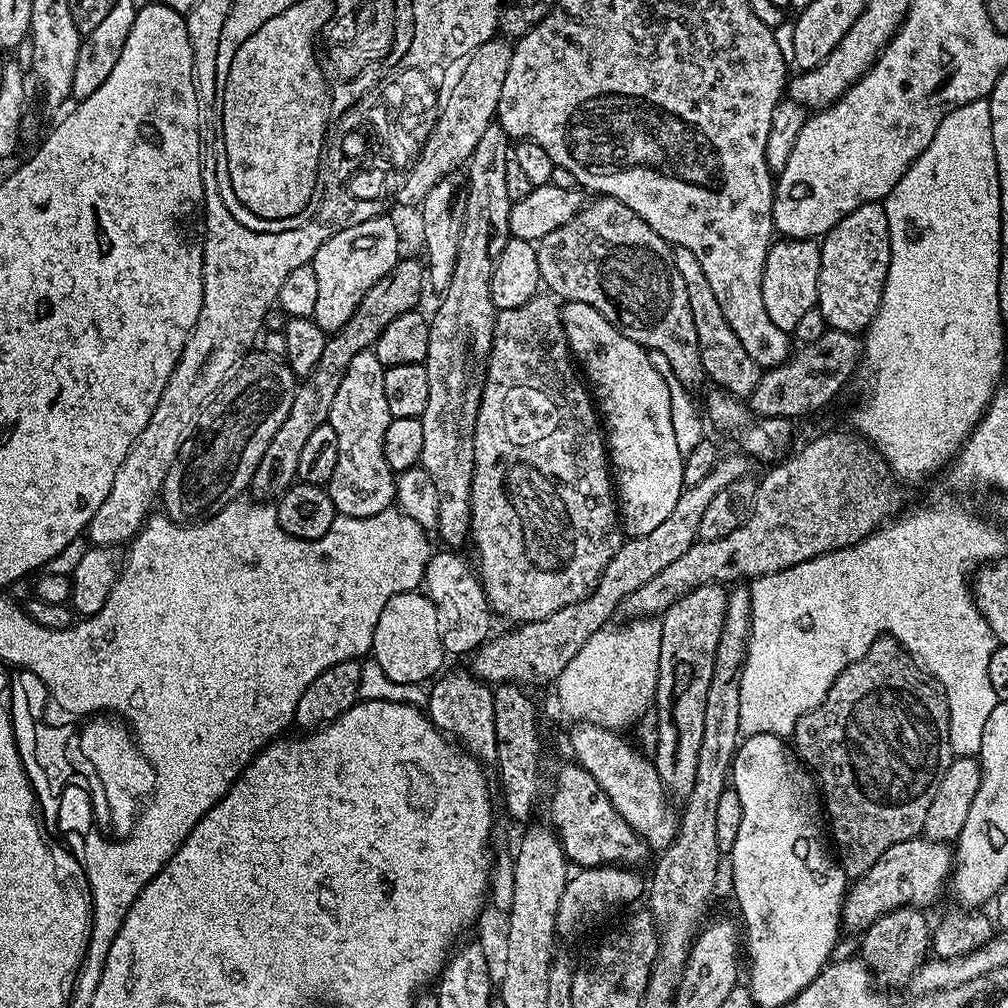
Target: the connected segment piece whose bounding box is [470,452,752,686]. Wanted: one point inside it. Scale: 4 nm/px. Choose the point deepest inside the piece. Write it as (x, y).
(536, 652)

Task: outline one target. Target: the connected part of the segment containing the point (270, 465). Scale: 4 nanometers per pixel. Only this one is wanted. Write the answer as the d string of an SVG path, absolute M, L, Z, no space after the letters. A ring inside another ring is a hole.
M402 258L386 274L386 278L378 278L370 290L366 290L366 298L358 302L358 310L350 314L350 322L337 332L328 336L326 347L322 350L318 366L310 375L299 381L294 402L290 402L290 414L286 414L286 422L278 426L274 438L266 446L266 454L262 454L262 462L258 462L258 470L254 470L250 485L251 495L256 498L272 498L283 494L297 483L298 457L306 447L306 442L318 426L328 422L330 406L334 406L334 394L338 394L338 386L342 386L342 378L346 378L346 369L357 354L369 351L375 345L377 338L398 318L398 314L415 312L421 307L420 295L426 292L426 268L416 260Z

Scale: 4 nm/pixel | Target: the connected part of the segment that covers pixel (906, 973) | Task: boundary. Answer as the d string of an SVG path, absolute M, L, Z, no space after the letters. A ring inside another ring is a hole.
M896 908L864 929L859 955L881 985L896 988L911 981L920 971L920 965L925 963L930 952L930 923L924 916L927 915L918 908Z

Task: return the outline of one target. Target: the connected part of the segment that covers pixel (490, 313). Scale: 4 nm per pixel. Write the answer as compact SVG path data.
M499 122L486 126L486 134L482 134L478 146L474 146L474 154L466 161L468 197L454 278L450 278L450 286L439 297L440 305L436 313L431 313L428 325L430 346L423 365L426 378L430 378L430 398L426 398L426 410L418 417L422 422L419 467L438 492L438 533L452 550L463 549L472 523L476 420L484 398L486 365L492 352L498 311L490 296L490 278L497 258L510 239L510 210L514 203L510 190L506 190L506 162L509 158L510 137L504 132L504 127Z

